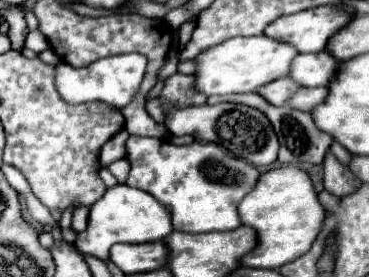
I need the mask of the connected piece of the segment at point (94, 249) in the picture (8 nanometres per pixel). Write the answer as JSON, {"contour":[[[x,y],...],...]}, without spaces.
{"contour":[[[117,185],[107,189],[107,193],[91,205],[89,225],[83,233],[77,235],[77,249],[81,253],[93,255],[101,261],[110,261],[109,251],[115,243],[151,243],[161,241],[173,231],[171,213],[165,205],[161,205],[153,195],[133,189],[129,185]]]}

